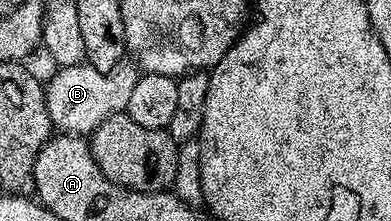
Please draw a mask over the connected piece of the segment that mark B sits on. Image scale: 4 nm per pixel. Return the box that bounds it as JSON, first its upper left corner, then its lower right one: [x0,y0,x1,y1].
[45,64,140,135]

